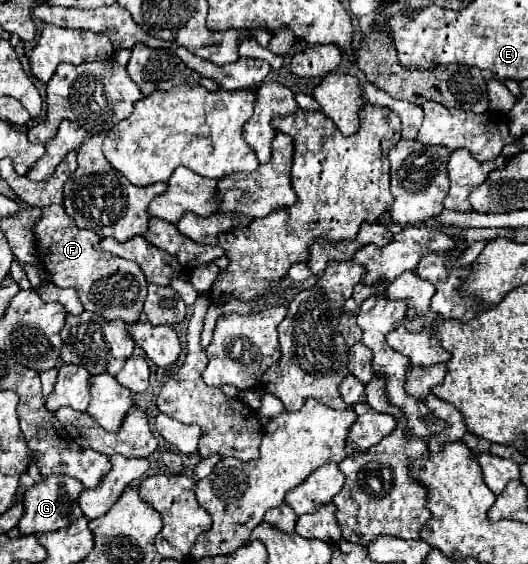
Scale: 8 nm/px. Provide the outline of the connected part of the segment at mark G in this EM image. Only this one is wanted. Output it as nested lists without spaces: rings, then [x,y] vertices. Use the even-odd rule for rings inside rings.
[[[51,474],[51,478],[41,478],[35,486],[25,492],[23,506],[25,512],[19,520],[21,534],[41,534],[67,528],[71,522],[79,520],[83,512],[79,510],[79,494],[83,492],[83,484],[75,482],[75,478],[67,478],[65,474]]]

